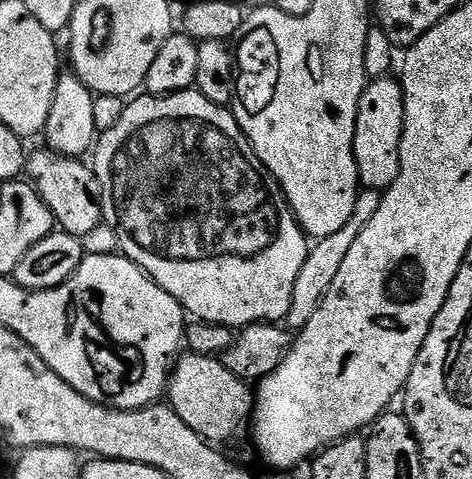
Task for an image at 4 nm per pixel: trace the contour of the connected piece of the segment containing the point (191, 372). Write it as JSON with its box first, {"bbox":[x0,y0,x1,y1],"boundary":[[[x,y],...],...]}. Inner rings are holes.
{"bbox":[169,353,254,445],"boundary":[[[183,353],[170,372],[169,407],[188,429],[215,445],[223,445],[237,437],[238,430],[248,423],[254,396],[251,384],[236,377],[232,369],[222,364],[221,358],[213,355]]]}

